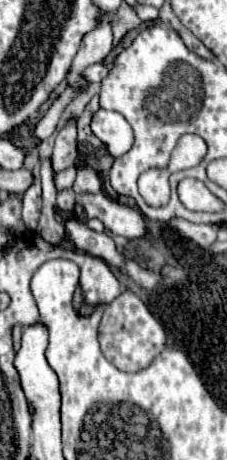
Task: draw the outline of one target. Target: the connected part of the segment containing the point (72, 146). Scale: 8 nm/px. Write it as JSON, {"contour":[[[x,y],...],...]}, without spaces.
{"contour":[[[68,120],[66,126],[58,132],[56,136],[56,144],[54,144],[54,152],[52,152],[52,166],[56,172],[66,170],[70,166],[74,166],[78,158],[78,150],[76,150],[76,120]]]}

